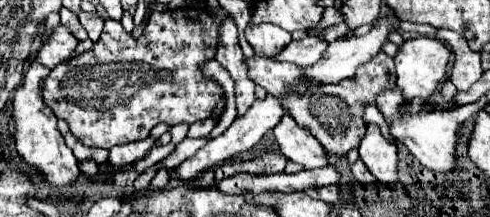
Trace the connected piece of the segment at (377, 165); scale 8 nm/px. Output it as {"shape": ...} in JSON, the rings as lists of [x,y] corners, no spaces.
{"shape":[[[367,124],[367,132],[359,144],[359,156],[377,180],[385,184],[397,180],[397,146],[375,124]]]}

